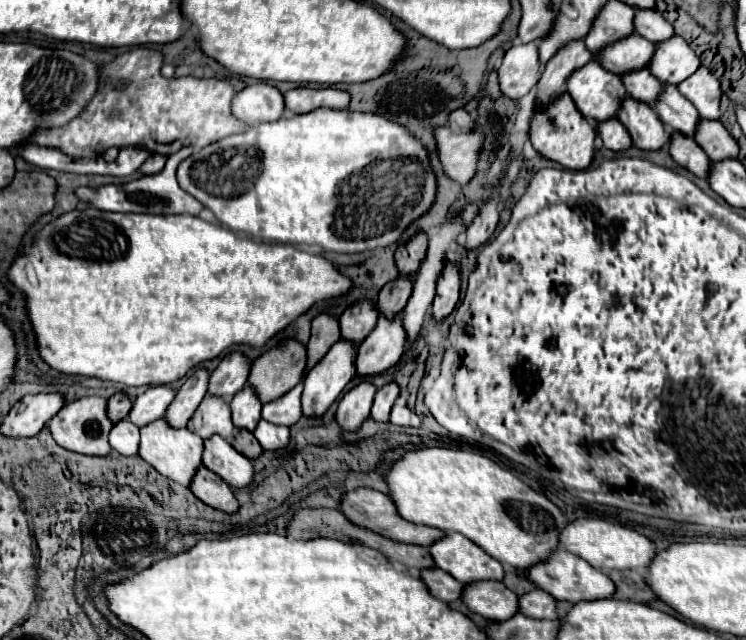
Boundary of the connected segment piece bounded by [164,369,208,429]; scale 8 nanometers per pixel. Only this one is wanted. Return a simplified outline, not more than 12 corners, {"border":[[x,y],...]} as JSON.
{"border":[[196,369],[176,391],[164,419],[186,427],[206,397],[208,371]]}

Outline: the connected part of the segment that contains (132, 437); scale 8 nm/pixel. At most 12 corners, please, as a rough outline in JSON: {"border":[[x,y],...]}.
{"border":[[122,419],[110,431],[110,447],[138,453],[138,427]]}

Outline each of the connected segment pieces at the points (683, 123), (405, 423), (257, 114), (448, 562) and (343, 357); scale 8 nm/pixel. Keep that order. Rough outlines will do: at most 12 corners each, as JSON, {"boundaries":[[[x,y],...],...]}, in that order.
{"boundaries":[[[674,85],[654,109],[670,129],[694,137],[700,115]],[[398,397],[390,423],[398,427],[420,427],[420,419]],[[268,83],[236,93],[234,115],[246,125],[278,121],[284,95]],[[464,535],[430,547],[464,585],[504,579],[504,567]],[[338,341],[310,369],[304,417],[322,417],[354,377],[356,349]]]}

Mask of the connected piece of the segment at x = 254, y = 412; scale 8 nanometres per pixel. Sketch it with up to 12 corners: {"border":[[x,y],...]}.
{"border":[[246,385],[230,401],[234,427],[254,431],[262,403]]}

